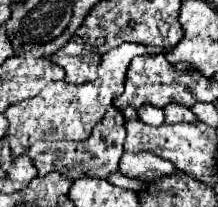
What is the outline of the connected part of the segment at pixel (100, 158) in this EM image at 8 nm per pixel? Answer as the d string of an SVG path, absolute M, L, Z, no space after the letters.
M108 108L108 112L96 124L88 140L84 142L38 142L38 144L32 144L26 154L34 162L38 176L46 176L48 172L56 170L64 174L68 180L76 180L80 176L108 178L110 172L118 170L118 162L124 152L122 142L124 142L124 118L120 116L120 110Z

